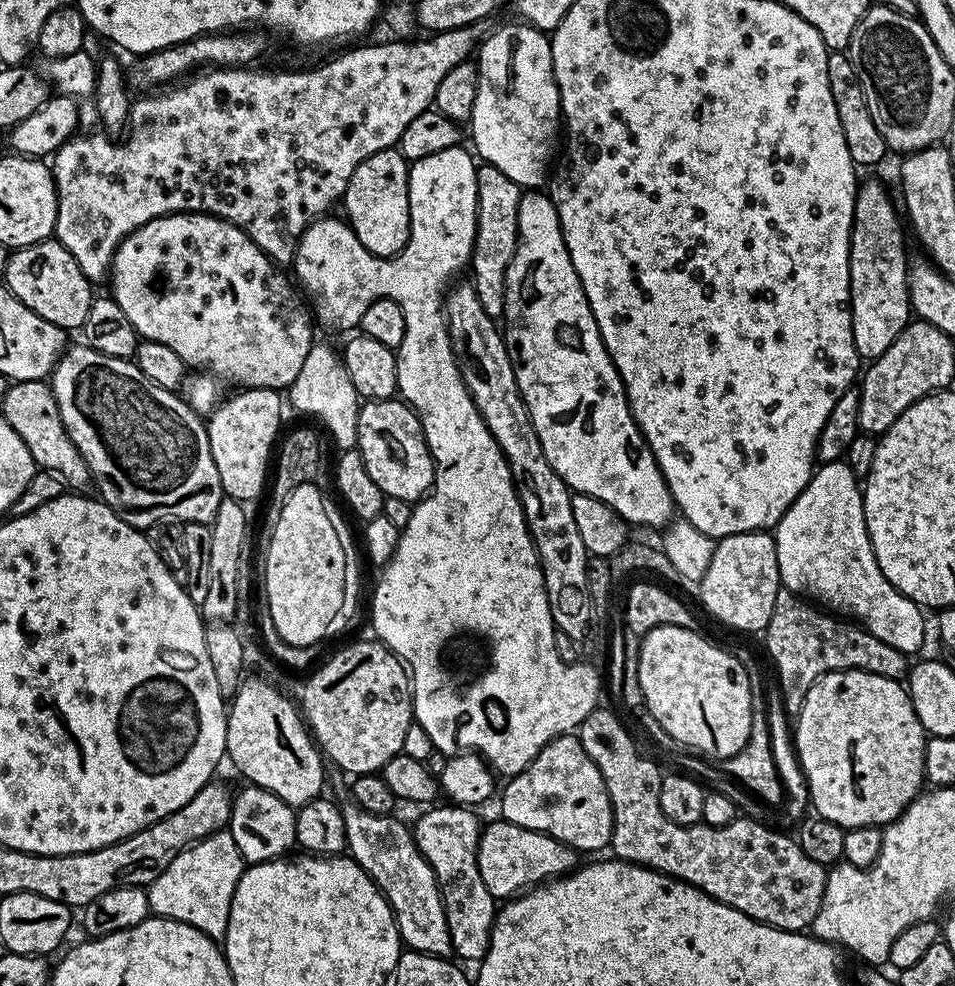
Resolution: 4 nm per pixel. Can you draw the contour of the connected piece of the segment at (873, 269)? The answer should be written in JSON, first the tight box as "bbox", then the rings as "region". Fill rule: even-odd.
{"bbox":[850,180,910,362],"region":[[[868,180],[865,184],[863,181],[857,187],[850,246],[852,329],[856,355],[868,362],[886,354],[886,350],[890,350],[890,342],[894,342],[894,338],[898,338],[898,334],[910,322],[908,302],[910,264],[909,261],[904,261],[906,228],[898,208],[897,212],[887,190],[878,181]]]}

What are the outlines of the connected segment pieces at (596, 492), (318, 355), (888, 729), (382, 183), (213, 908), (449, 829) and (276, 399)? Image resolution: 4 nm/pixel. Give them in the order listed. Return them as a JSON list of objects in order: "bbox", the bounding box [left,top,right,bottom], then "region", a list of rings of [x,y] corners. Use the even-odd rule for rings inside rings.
[{"bbox":[502,190,674,529],"region":[[[528,190],[520,197],[516,249],[514,250],[514,256],[510,262],[510,266],[506,270],[506,278],[504,279],[503,319],[505,321],[509,320],[512,324],[503,325],[502,331],[504,341],[508,347],[508,353],[512,359],[512,365],[514,366],[514,378],[518,378],[518,390],[526,402],[526,410],[532,415],[534,430],[538,434],[538,442],[542,442],[542,450],[546,454],[546,462],[550,462],[550,466],[554,466],[554,470],[568,483],[569,489],[573,493],[582,496],[593,496],[602,502],[606,502],[606,506],[610,506],[615,510],[618,515],[628,521],[629,525],[645,524],[648,528],[663,529],[665,524],[671,521],[674,516],[672,495],[666,486],[659,466],[656,465],[656,459],[650,450],[650,446],[644,441],[644,435],[641,434],[639,426],[636,425],[636,420],[632,417],[632,411],[628,405],[628,396],[624,392],[624,383],[600,337],[598,322],[594,322],[594,314],[590,310],[590,302],[586,298],[582,282],[574,270],[574,262],[566,250],[562,226],[558,218],[558,210],[554,206],[551,195],[544,193],[543,196],[542,193],[543,191],[540,190]]]},{"bbox":[286,343,362,449],"region":[[[313,343],[310,354],[306,354],[306,362],[302,362],[302,370],[298,370],[298,378],[294,378],[294,382],[286,390],[286,400],[298,411],[321,420],[325,430],[337,444],[337,449],[355,449],[362,397],[354,390],[354,382],[350,382],[350,374],[337,349],[335,352],[328,344]]]},{"bbox":[794,668,926,830],"region":[[[857,668],[828,672],[816,680],[794,720],[794,747],[804,770],[811,807],[815,815],[845,830],[875,824],[887,826],[912,805],[926,784],[925,743],[926,733],[908,696],[907,687],[900,680]]]},{"bbox":[342,147,410,256],"region":[[[399,147],[378,150],[378,154],[370,154],[370,158],[360,163],[346,186],[342,197],[343,215],[358,242],[362,242],[370,254],[396,256],[406,246],[410,226],[409,167]]]},{"bbox":[147,831,245,941],"region":[[[231,831],[210,834],[196,844],[191,844],[189,848],[183,848],[178,858],[174,858],[174,862],[170,862],[170,866],[166,866],[166,870],[162,870],[162,874],[158,874],[158,878],[154,878],[154,882],[147,885],[149,909],[157,916],[165,916],[167,920],[186,922],[194,926],[194,930],[202,930],[202,934],[206,934],[211,940],[223,941],[230,918],[230,902],[245,867],[242,854],[238,850],[238,842],[234,842]]]},{"bbox":[411,802,498,962],"region":[[[444,802],[441,808],[428,806],[417,818],[416,824],[411,825],[412,837],[426,862],[430,862],[430,870],[434,870],[434,878],[440,884],[440,897],[444,903],[444,913],[446,914],[446,926],[450,930],[450,946],[452,956],[457,961],[473,960],[479,962],[483,960],[486,950],[490,946],[490,934],[496,921],[498,911],[498,901],[495,896],[486,890],[486,885],[482,882],[482,874],[478,874],[478,842],[480,841],[480,829],[482,820],[475,816],[473,809],[468,806],[461,806],[451,802]]]},{"bbox":[206,388,282,502],"region":[[[246,388],[237,393],[237,396],[229,400],[221,399],[217,403],[207,417],[206,427],[210,438],[210,454],[214,454],[214,466],[218,466],[218,478],[222,478],[225,497],[249,502],[265,495],[270,480],[270,461],[281,431],[282,396],[274,388]]]}]

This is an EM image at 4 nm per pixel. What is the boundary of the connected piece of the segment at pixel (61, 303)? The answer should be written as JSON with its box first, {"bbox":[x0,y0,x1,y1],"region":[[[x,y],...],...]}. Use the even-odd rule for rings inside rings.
{"bbox":[2,238,94,330],"region":[[[55,238],[39,240],[28,248],[17,248],[9,255],[8,265],[2,269],[3,283],[9,292],[22,301],[30,310],[34,310],[46,322],[54,322],[65,330],[78,330],[90,314],[94,299],[93,285],[82,274],[78,262]]]}

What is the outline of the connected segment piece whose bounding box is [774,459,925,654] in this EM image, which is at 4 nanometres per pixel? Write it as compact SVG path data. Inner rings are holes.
M843 459L832 464L820 464L813 471L812 478L802 490L802 494L798 494L798 498L776 525L774 535L780 583L783 587L831 610L837 617L851 618L859 622L870 634L874 634L874 638L886 642L886 646L894 646L894 650L913 654L912 652L923 646L925 613L921 605L902 595L882 574L868 537L861 485Z

